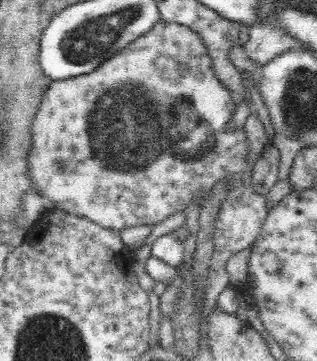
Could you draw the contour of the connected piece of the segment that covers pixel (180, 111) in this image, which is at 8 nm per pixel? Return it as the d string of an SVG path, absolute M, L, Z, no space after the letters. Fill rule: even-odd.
M159 20L147 34L135 38L94 72L51 81L31 126L31 148L27 161L37 194L49 199L53 209L84 216L118 231L141 224L159 224L171 214L184 212L190 200L198 195L201 204L203 198L212 192L217 180L228 178L231 190L216 214L213 231L216 248L205 278L205 302L200 326L204 324L206 329L219 294L230 286L225 268L227 261L255 242L268 215L266 196L251 187L253 167L247 161L249 145L244 128L226 132L236 105L230 89L215 75L211 58L199 33L184 24Z

